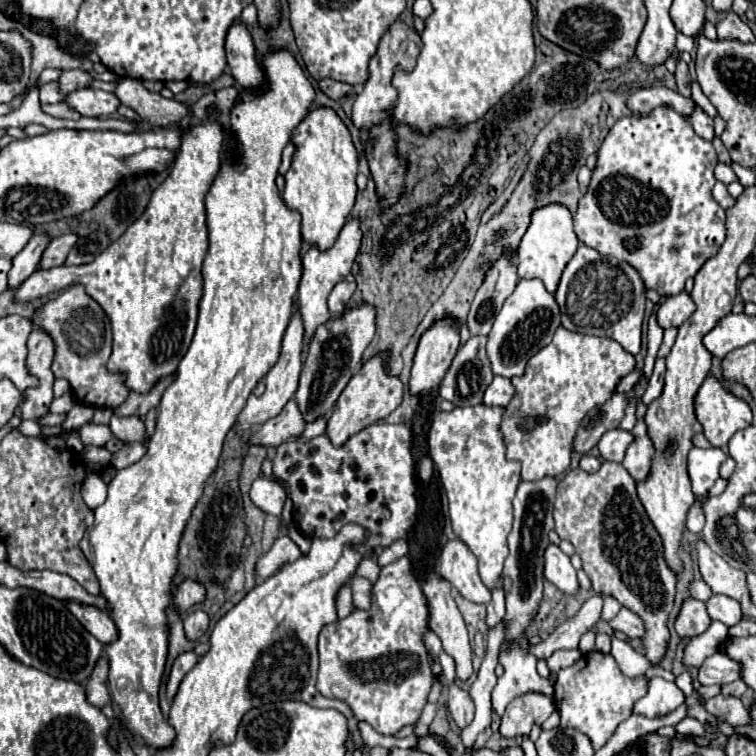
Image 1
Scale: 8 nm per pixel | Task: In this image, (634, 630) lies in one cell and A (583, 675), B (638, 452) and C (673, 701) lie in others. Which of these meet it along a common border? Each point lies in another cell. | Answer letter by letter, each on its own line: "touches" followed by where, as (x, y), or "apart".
A: apart
B: apart
C: apart

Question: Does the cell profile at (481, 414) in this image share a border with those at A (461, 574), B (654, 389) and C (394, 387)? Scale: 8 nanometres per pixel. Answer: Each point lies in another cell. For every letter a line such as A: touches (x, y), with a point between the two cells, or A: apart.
A: touches (477, 562)
B: apart
C: apart

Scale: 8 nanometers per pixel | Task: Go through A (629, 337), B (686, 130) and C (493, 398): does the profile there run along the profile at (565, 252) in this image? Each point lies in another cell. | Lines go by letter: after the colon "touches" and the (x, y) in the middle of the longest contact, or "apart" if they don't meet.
A: touches (565, 267)
B: touches (574, 230)
C: apart

